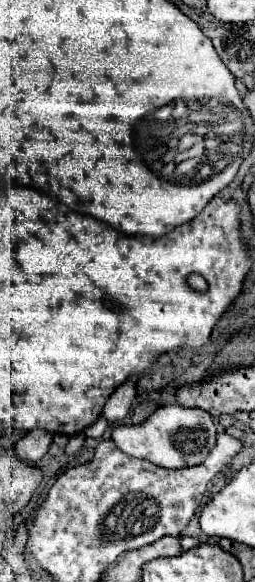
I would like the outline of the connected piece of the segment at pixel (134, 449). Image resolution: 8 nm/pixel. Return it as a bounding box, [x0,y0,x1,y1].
[113,405,217,469]

